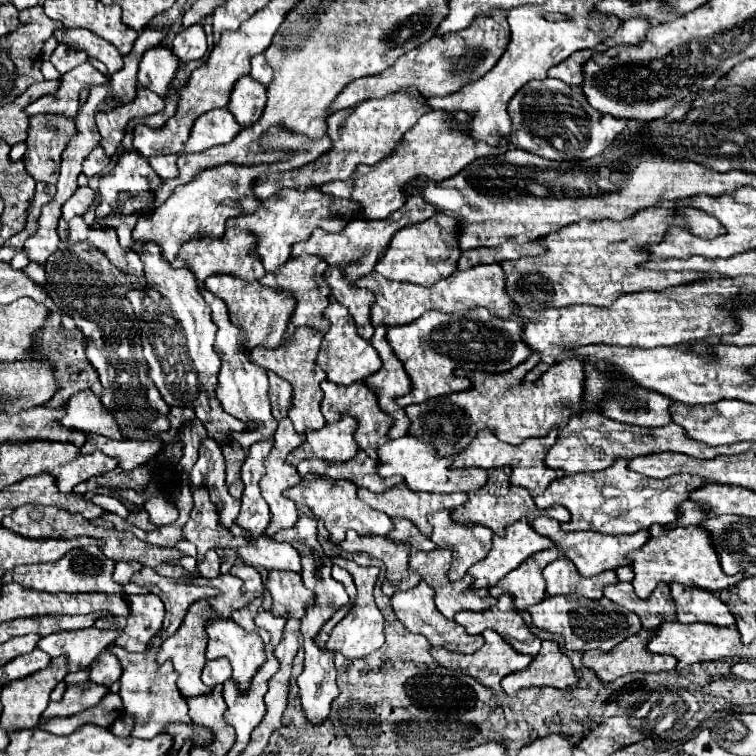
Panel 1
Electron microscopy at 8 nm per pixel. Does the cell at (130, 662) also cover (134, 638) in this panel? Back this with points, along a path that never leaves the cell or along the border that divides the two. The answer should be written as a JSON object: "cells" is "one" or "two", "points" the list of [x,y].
{"cells":"two","points":[[114,644],[126,649],[128,652],[144,653],[152,638],[158,633]]}

